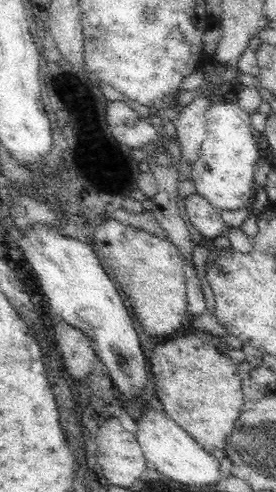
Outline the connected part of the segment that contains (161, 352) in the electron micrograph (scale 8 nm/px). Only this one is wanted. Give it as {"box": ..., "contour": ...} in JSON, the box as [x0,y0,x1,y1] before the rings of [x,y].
{"box":[152,331,244,461],"contour":[[[193,331],[155,346],[152,370],[157,400],[161,400],[171,420],[221,461],[227,457],[225,444],[244,404],[242,378],[237,372],[238,364],[227,355],[226,340],[209,332]]]}

